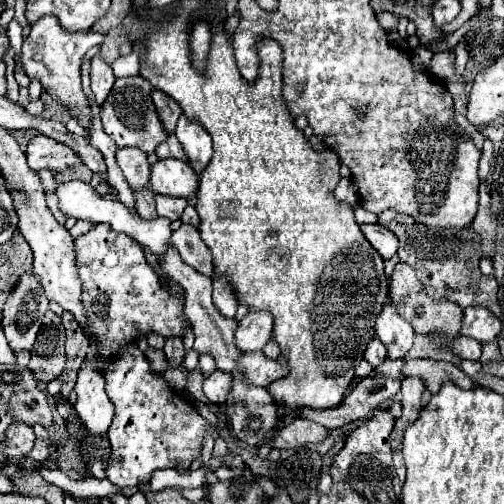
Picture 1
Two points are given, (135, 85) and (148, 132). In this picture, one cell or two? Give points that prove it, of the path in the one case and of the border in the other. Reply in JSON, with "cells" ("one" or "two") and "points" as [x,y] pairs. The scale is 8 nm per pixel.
{"cells":"one","points":[[144,109]]}

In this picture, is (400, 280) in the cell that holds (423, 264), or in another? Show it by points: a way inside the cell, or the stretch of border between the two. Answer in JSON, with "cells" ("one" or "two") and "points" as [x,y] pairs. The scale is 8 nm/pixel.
{"cells":"two","points":[[401,261],[403,263],[406,263],[407,265],[410,265],[415,270],[418,280],[423,284],[423,289],[426,289],[426,294],[429,294]]}

